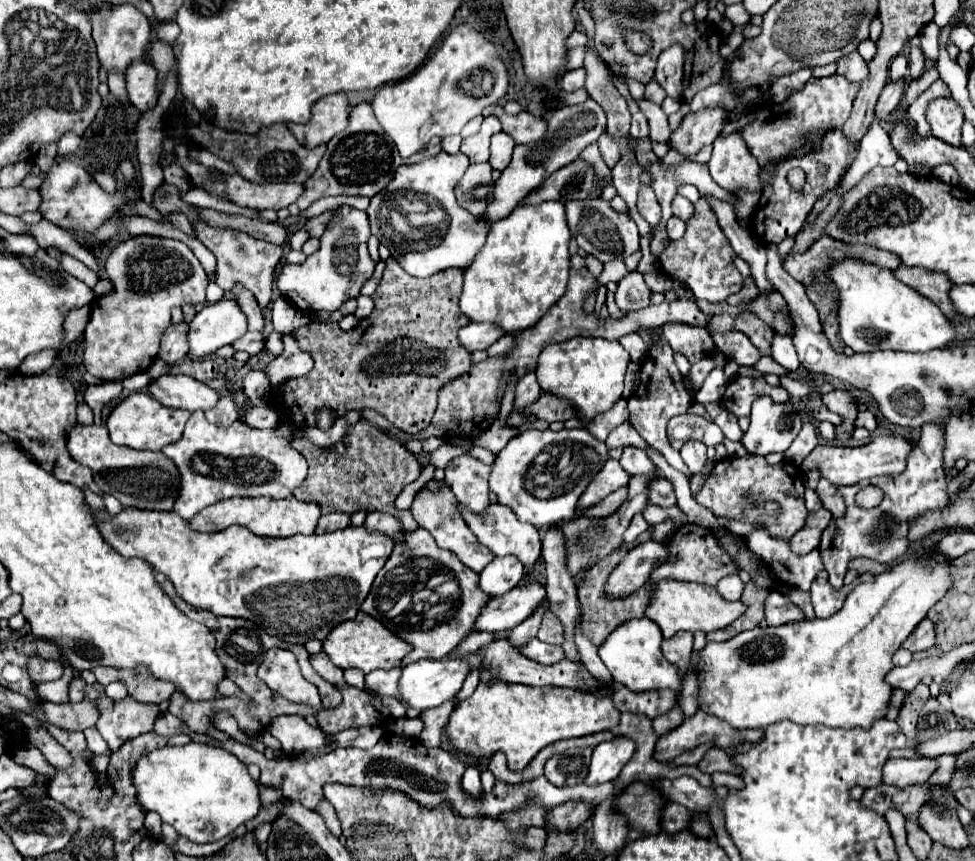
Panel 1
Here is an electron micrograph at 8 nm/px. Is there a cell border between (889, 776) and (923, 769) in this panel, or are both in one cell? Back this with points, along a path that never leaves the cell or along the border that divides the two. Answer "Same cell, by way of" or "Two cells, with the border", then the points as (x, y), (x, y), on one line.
Same cell, by way of (907, 768)

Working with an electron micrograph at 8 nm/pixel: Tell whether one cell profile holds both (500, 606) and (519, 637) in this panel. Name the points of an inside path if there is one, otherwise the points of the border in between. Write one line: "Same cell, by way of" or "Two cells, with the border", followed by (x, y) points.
Two cells, with the border (511, 631), (516, 626), (522, 624), (522, 622), (525, 622), (530, 616), (533, 616), (534, 612), (542, 605), (542, 602), (547, 601)

